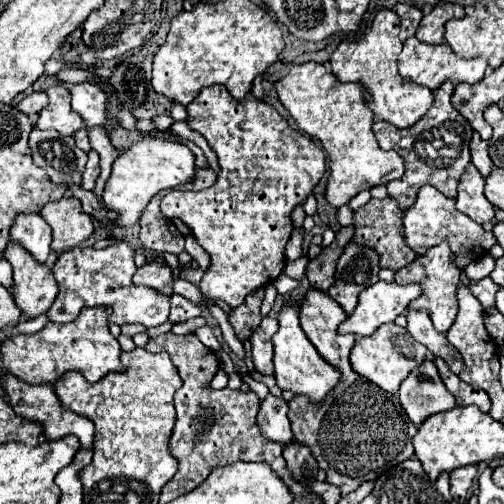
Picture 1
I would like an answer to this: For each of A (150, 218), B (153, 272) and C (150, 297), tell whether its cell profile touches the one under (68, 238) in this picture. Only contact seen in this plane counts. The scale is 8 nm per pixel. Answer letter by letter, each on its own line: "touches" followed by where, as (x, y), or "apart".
A: apart
B: apart
C: touches (69, 249)

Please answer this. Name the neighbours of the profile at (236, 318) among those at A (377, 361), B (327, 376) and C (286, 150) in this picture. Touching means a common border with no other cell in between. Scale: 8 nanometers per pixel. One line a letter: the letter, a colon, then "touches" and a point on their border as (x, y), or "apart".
A: apart
B: apart
C: touches (248, 295)

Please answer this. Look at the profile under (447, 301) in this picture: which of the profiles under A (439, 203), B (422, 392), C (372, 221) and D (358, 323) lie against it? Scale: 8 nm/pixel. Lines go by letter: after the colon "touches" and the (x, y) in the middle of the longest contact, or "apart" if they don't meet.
A: touches (450, 250)
B: apart
C: touches (406, 265)
D: touches (410, 283)

